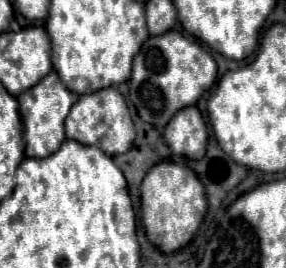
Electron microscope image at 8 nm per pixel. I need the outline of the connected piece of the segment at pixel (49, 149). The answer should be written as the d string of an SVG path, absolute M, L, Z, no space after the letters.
M51 71L45 79L41 79L37 87L31 87L29 91L23 91L17 97L27 157L49 157L53 151L59 149L59 145L65 141L65 117L69 115L69 109L77 103L77 99L79 99L77 95L65 89L55 71Z

